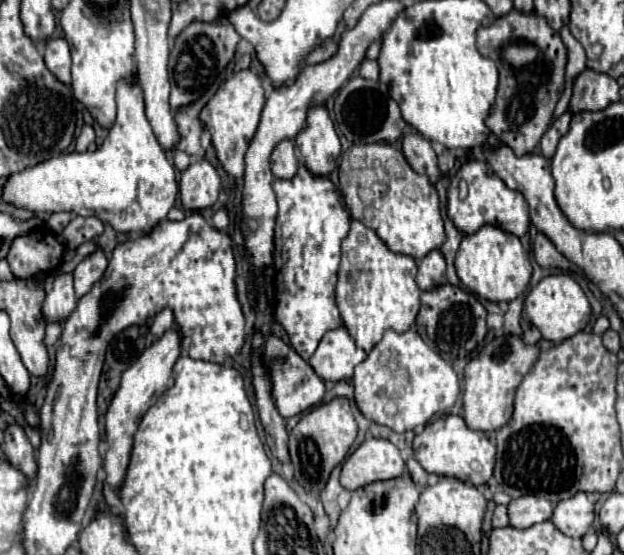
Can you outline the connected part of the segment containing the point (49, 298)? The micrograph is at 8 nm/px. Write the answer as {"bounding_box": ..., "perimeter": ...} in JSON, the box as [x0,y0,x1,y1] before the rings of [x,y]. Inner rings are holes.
{"bounding_box":[44,274,76,322],"perimeter":[[[58,274],[52,280],[50,290],[46,292],[44,300],[44,316],[48,322],[64,322],[68,314],[76,308],[76,294],[74,294],[74,278],[72,274]]]}

